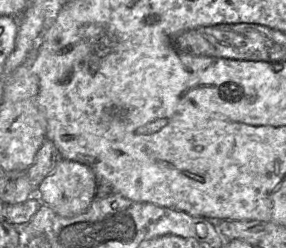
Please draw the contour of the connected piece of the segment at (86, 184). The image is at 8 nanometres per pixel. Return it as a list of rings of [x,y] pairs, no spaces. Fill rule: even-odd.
[[[60,158],[52,173],[37,188],[37,196],[42,204],[47,205],[57,215],[74,217],[90,206],[95,197],[97,185],[96,175],[87,165]]]

